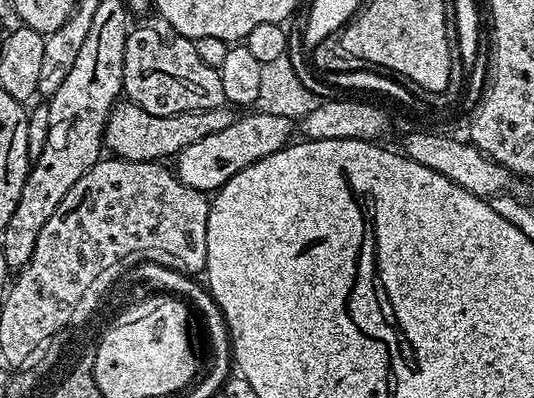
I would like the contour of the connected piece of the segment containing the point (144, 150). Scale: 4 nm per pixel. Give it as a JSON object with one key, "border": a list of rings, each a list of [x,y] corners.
{"border":[[[120,102],[115,105],[108,116],[104,128],[103,143],[113,157],[122,160],[150,160],[164,162],[175,157],[186,146],[198,142],[198,138],[206,138],[206,134],[214,134],[218,130],[226,130],[238,119],[235,107],[221,106],[207,108],[204,112],[186,112],[182,116],[155,116],[131,102]]]}

